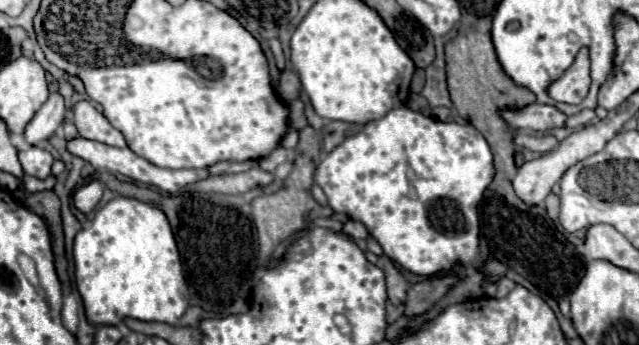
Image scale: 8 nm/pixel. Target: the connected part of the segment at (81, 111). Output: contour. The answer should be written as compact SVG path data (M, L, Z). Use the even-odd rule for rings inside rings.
M79 101L73 107L73 113L75 113L75 127L83 139L99 141L99 143L113 145L113 147L125 147L127 145L123 135L91 103Z

